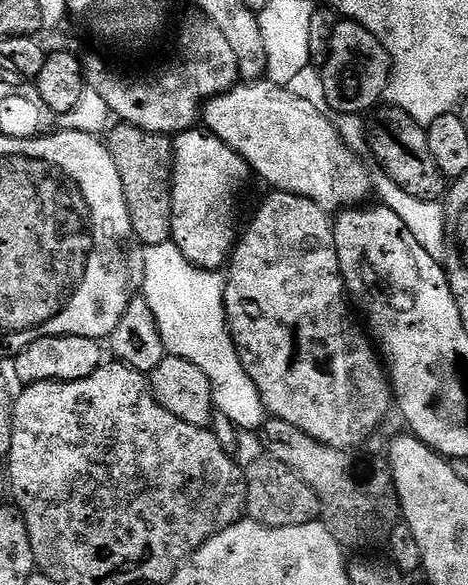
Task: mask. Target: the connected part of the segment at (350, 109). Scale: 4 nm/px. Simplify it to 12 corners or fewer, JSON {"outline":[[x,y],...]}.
{"outline":[[345,18],[320,65],[335,111],[368,113],[384,97],[389,55]]}

